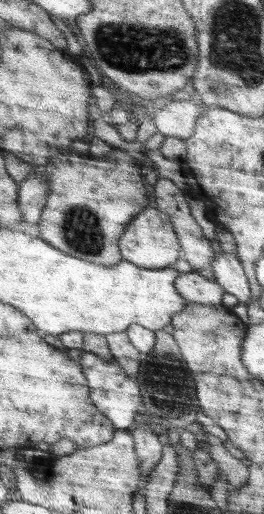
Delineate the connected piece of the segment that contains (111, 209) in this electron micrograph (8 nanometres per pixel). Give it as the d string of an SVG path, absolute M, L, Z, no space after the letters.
M116 149L104 156L92 156L73 151L71 155L61 155L50 160L45 167L33 163L33 172L46 171L51 180L51 197L44 209L40 238L49 241L65 253L73 253L74 257L90 263L114 267L124 261L120 242L125 236L129 224L145 209L149 208L149 191L145 187L145 177L141 175L137 159L121 149Z

